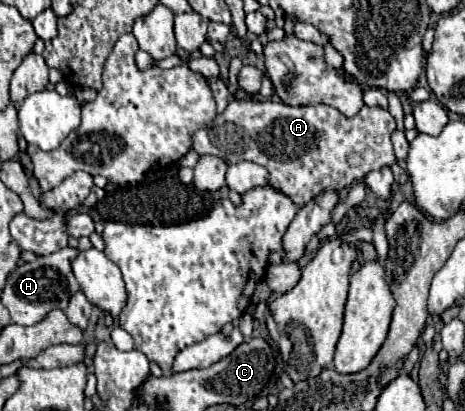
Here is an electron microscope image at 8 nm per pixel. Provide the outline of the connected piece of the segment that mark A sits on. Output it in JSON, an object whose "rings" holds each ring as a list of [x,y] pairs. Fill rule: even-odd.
{"rings":[[[232,99],[224,113],[192,133],[192,151],[216,155],[226,163],[252,161],[268,169],[270,187],[288,195],[296,205],[306,205],[324,189],[344,189],[374,169],[396,163],[390,135],[396,123],[388,109],[362,107],[356,117],[346,119],[328,105],[288,107],[274,101]]]}

